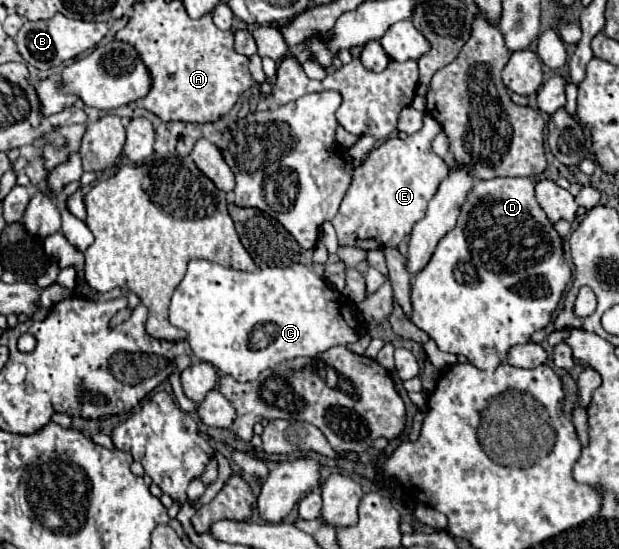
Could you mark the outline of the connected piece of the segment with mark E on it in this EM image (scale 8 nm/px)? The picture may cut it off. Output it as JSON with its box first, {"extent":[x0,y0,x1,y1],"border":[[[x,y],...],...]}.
{"extent":[332,115,448,251],"border":[[[426,115],[424,127],[418,133],[386,139],[380,147],[368,153],[368,157],[354,169],[352,185],[332,219],[340,245],[352,245],[366,251],[398,247],[398,243],[412,231],[414,223],[424,217],[428,201],[448,177],[448,165],[430,149],[432,139],[440,131],[440,123],[432,119],[432,115]]]}

